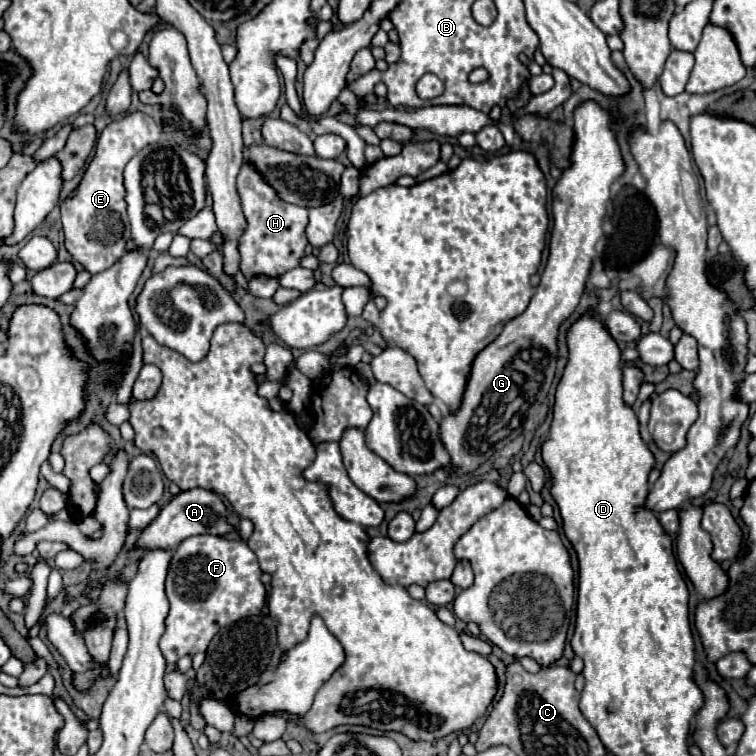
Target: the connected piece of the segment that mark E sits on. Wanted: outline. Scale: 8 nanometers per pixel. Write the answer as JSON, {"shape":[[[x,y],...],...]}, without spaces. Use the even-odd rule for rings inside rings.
{"shape":[[[133,112],[123,120],[111,122],[97,140],[95,156],[75,188],[75,196],[61,202],[65,246],[71,252],[73,262],[83,264],[83,268],[91,274],[109,268],[121,258],[121,252],[125,252],[131,232],[127,224],[127,190],[123,184],[123,168],[139,150],[151,142],[157,142],[159,138],[161,128],[143,112]]]}

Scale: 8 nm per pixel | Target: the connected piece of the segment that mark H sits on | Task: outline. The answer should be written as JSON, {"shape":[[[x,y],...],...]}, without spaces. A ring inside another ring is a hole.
{"shape":[[[243,164],[241,172],[237,176],[237,192],[243,208],[243,216],[247,220],[247,228],[243,230],[243,236],[239,236],[239,268],[247,280],[255,276],[271,276],[279,278],[287,270],[299,266],[299,258],[305,254],[307,242],[307,208],[287,204],[279,200],[279,194],[251,164]]]}

